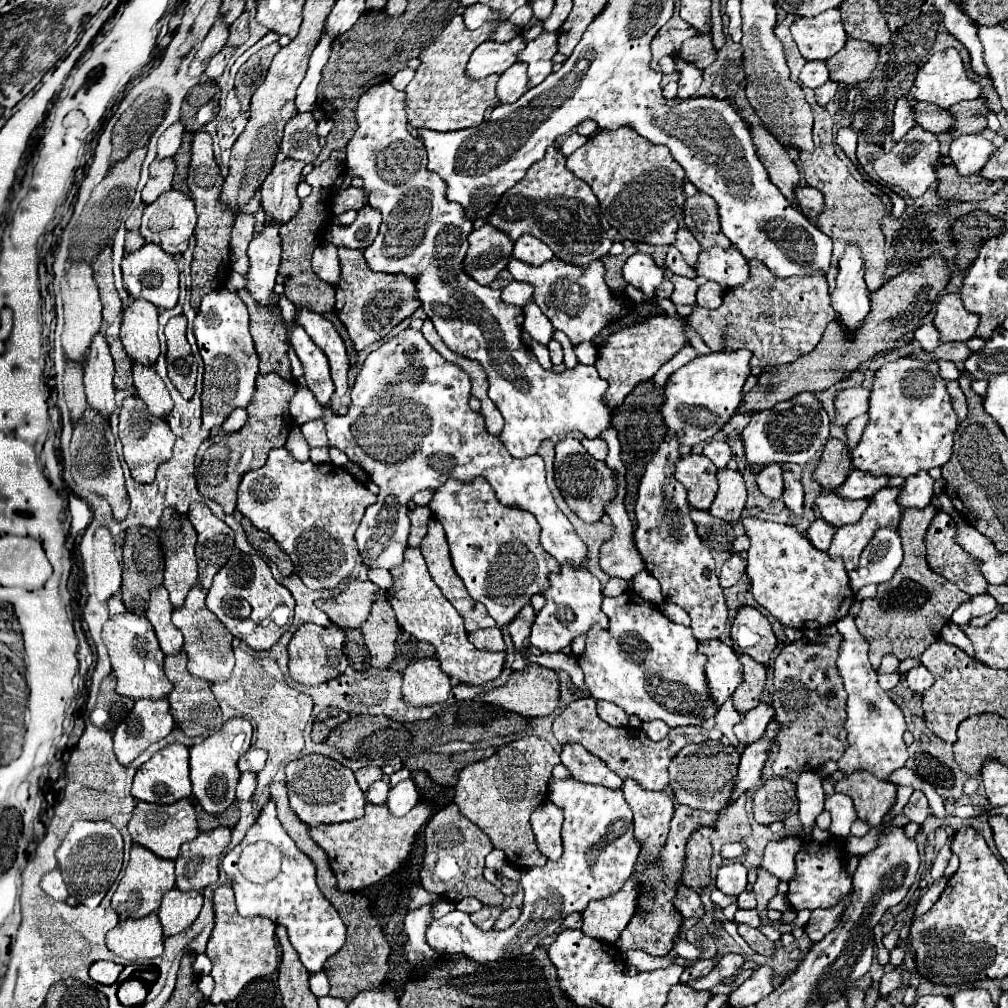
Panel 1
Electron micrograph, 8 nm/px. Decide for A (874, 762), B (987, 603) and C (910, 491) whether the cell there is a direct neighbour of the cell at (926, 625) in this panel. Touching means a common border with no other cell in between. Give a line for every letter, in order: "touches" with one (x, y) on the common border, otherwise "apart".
A: touches (867, 641)
B: touches (956, 608)
C: touches (916, 508)

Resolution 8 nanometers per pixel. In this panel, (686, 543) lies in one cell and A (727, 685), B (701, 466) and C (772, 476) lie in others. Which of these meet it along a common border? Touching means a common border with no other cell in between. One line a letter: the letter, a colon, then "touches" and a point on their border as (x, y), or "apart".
A: touches (710, 639)
B: touches (681, 483)
C: apart

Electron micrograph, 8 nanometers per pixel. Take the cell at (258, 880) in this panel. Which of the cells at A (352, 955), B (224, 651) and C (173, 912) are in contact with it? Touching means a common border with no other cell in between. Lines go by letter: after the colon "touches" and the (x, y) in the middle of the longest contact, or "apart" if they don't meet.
A: touches (315, 878)
B: apart
C: apart

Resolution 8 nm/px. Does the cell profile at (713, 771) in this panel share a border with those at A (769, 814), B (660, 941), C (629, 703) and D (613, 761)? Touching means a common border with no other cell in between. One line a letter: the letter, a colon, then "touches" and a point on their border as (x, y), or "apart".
A: apart
B: touches (699, 808)
C: apart
D: touches (685, 746)

